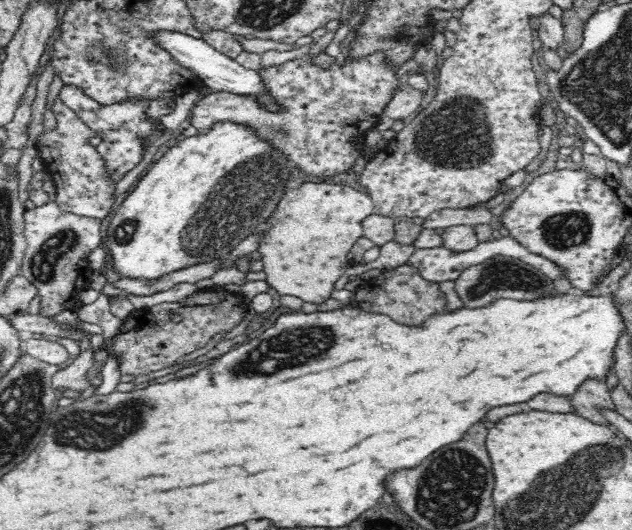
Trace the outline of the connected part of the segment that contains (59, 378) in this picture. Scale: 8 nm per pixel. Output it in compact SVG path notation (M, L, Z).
M90 347L80 352L69 366L62 366L62 369L52 376L52 385L55 388L66 387L70 391L80 391L81 398L90 397L97 389L87 377L92 365L94 365L94 350Z

